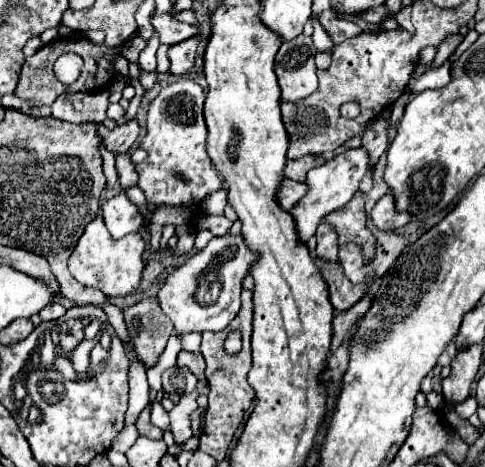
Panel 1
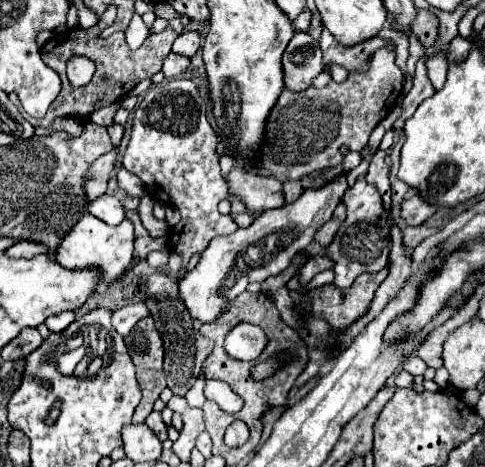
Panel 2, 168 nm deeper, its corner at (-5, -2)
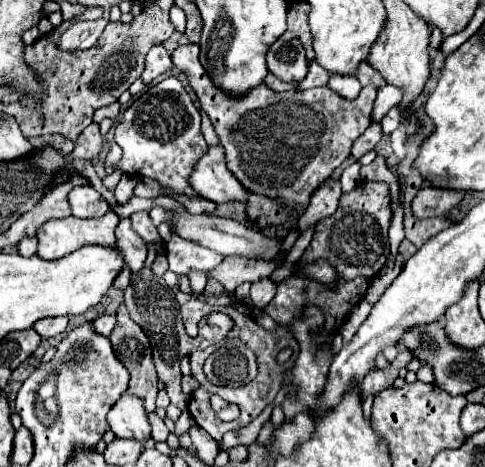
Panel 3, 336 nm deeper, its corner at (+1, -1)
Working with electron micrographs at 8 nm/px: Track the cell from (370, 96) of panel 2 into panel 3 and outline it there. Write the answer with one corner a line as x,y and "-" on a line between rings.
184,44
174,50
172,62
188,76
200,106
210,116
218,140
226,150
228,170
236,180
248,192
276,198
290,208
290,218
276,226
276,236
284,238
306,210
314,188
350,156
352,142
370,126
376,86
362,88
356,100
344,100
328,86
304,92
274,92
264,84
232,98
228,92
212,84
198,54
198,44

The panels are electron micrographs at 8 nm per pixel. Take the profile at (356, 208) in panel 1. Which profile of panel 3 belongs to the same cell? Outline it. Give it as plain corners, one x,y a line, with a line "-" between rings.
360,182
352,192
342,194
338,210
316,226
314,238
304,252
308,258
304,260
318,260
318,258
330,260
330,264
338,270
338,276
342,280
352,280
356,276
374,278
382,270
390,254
388,250
390,218
392,208
390,208
388,184

